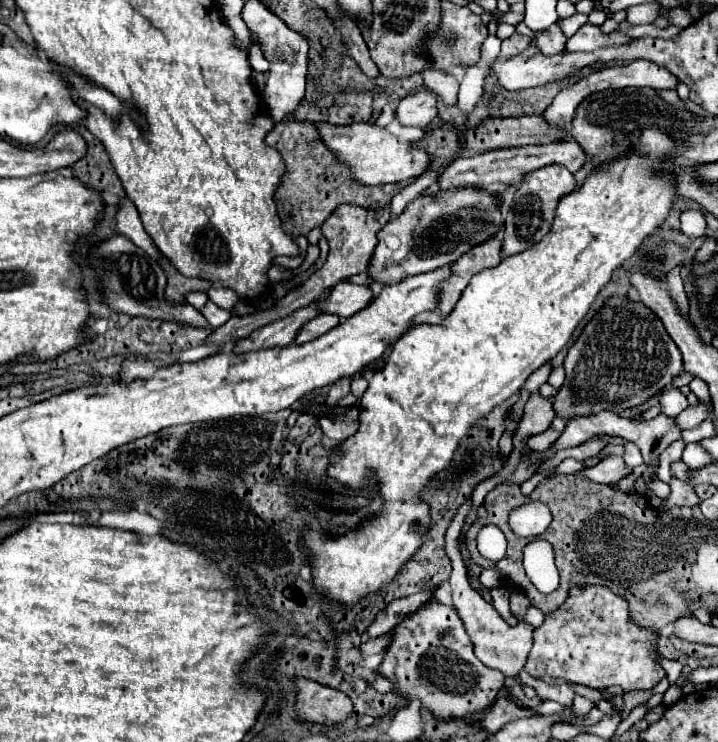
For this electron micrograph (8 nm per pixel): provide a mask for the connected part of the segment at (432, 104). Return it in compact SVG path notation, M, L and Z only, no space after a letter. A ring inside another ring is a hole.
M428 91L408 95L396 107L396 119L404 127L420 127L420 129L424 129L436 117L438 117L436 99Z

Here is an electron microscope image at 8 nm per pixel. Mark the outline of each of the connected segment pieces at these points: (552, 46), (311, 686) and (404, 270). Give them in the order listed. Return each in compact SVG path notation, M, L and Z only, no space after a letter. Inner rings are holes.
M554 23L550 29L546 31L536 31L536 39L534 45L544 53L544 55L556 55L564 51L566 45L566 37L562 35L560 27Z
M296 677L292 683L296 687L298 721L334 725L352 715L352 701L342 691L304 677Z
M454 189L448 193L420 195L400 217L388 221L384 229L380 229L378 245L368 265L372 285L396 283L412 275L434 271L434 267L454 263L460 255L486 241L490 235L496 235L502 223L504 219L498 203L492 199L492 193L484 189ZM388 237L394 237L400 243L398 249L386 245Z

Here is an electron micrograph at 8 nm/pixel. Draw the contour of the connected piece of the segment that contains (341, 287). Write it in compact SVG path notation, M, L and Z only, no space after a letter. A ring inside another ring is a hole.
M340 281L324 299L316 299L312 305L322 313L334 313L340 317L350 317L356 311L364 309L372 301L374 293L366 285L352 285Z

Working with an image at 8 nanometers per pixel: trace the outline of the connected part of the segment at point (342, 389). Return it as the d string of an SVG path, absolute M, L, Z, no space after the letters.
M346 377L346 379L338 379L338 383L332 385L332 389L328 391L328 397L326 397L326 405L330 409L334 409L338 405L338 401L350 393L350 381L352 379Z

